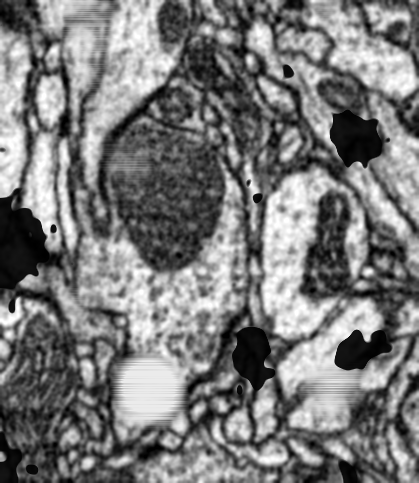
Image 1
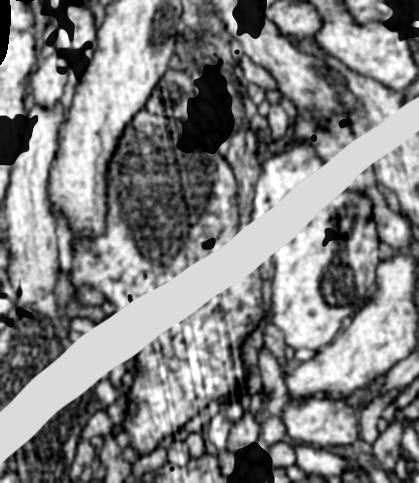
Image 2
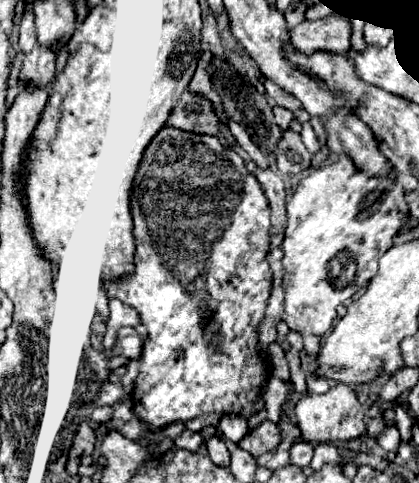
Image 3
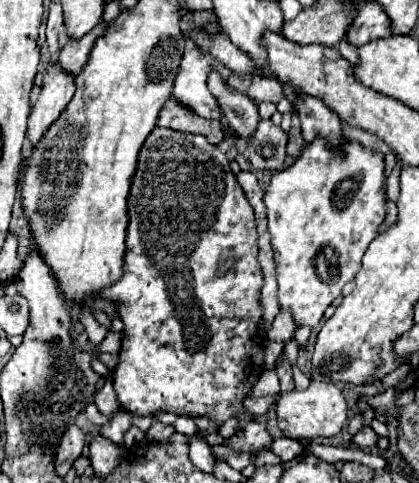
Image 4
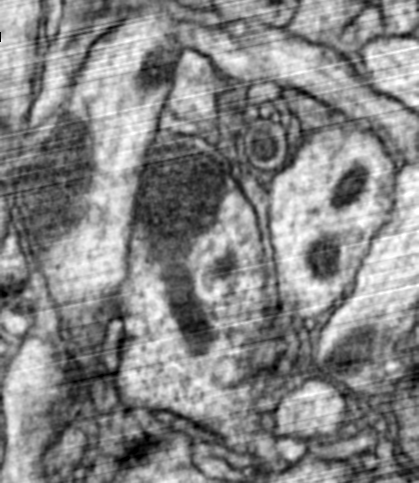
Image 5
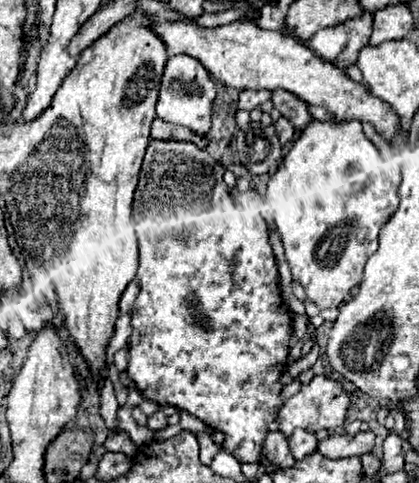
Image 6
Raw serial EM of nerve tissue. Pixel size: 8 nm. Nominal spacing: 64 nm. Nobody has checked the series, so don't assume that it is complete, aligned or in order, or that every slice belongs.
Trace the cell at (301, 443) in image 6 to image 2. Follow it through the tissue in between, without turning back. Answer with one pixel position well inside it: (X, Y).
(281, 455)

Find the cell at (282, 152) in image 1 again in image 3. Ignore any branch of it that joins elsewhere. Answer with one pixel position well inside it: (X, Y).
(312, 143)

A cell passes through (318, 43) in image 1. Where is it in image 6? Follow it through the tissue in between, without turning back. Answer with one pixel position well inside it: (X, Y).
(322, 9)

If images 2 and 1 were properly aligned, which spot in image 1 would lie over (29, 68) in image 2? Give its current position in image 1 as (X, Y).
(33, 73)

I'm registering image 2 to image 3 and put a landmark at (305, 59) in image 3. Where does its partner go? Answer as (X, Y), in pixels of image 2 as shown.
(281, 35)

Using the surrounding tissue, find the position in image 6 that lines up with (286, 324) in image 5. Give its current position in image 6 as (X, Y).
(294, 321)

